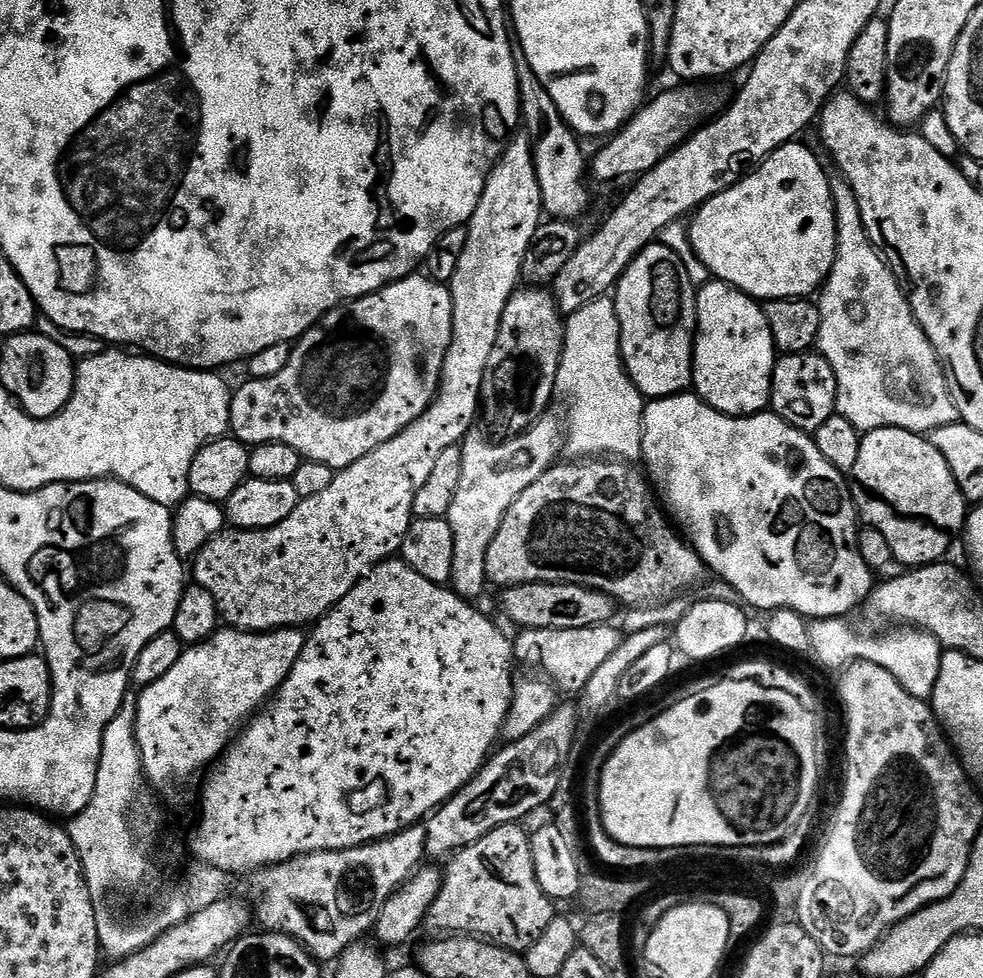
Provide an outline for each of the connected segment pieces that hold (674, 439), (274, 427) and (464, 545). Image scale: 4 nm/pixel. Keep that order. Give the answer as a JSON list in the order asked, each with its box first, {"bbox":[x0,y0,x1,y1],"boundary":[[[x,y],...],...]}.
[{"bbox":[642,394,874,620],"boundary":[[[695,394],[649,399],[644,405],[642,464],[646,469],[647,479],[663,511],[670,517],[671,523],[683,533],[687,543],[695,548],[705,565],[711,571],[713,568],[720,575],[717,577],[723,583],[729,584],[749,609],[789,608],[797,612],[799,616],[812,620],[834,620],[847,617],[849,615],[847,612],[852,612],[855,608],[857,611],[872,593],[874,573],[866,566],[866,562],[862,562],[862,554],[856,545],[858,513],[845,473],[839,472],[834,466],[830,466],[830,462],[826,462],[826,458],[822,458],[815,439],[809,433],[790,426],[781,416],[768,410],[757,412],[755,416],[727,416],[714,410],[705,400]]]},{"bbox":[230,274,454,470],"boundary":[[[413,274],[405,280],[395,280],[372,292],[369,296],[360,296],[357,300],[350,300],[347,304],[340,304],[332,311],[325,314],[319,325],[305,332],[299,340],[292,344],[290,362],[286,362],[286,370],[274,374],[274,378],[265,380],[245,379],[245,384],[240,389],[232,392],[232,405],[230,406],[230,432],[235,439],[242,444],[255,446],[266,442],[282,442],[286,446],[294,446],[298,454],[305,460],[313,460],[322,466],[330,466],[333,470],[348,468],[358,458],[366,458],[370,450],[390,442],[406,426],[427,412],[432,401],[436,399],[436,393],[440,391],[440,376],[444,373],[444,359],[446,350],[450,346],[450,338],[454,330],[454,310],[452,309],[452,290],[447,283],[429,278],[424,274]]]},{"bbox":[447,418,562,601],"boundary":[[[541,418],[531,428],[513,435],[512,440],[504,440],[501,444],[491,444],[488,436],[479,430],[473,430],[462,441],[462,478],[458,482],[458,490],[454,493],[454,503],[447,514],[450,530],[454,530],[454,570],[450,587],[457,596],[465,600],[475,601],[475,596],[484,592],[484,587],[489,587],[490,581],[486,574],[486,554],[490,542],[494,542],[494,534],[498,534],[498,526],[502,526],[502,518],[518,502],[518,494],[526,490],[526,486],[534,486],[542,474],[557,463],[556,455],[562,452],[562,428],[549,418]]]}]

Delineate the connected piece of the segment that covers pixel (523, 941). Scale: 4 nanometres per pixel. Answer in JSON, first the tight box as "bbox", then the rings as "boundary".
{"bbox":[428,823,554,952],"boundary":[[[519,823],[498,826],[498,830],[469,848],[459,849],[447,861],[448,872],[446,868],[438,898],[434,898],[434,906],[428,911],[429,925],[441,928],[444,934],[467,934],[501,944],[511,952],[527,952],[542,930],[550,926],[554,901],[538,886],[532,842],[529,833],[520,827]]]}

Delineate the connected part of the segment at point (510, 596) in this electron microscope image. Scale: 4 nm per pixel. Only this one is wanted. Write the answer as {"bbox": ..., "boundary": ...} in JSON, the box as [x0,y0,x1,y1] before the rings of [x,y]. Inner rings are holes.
{"bbox":[500,582,618,630],"boundary":[[[530,582],[529,584],[515,584],[513,588],[504,588],[501,591],[500,608],[504,611],[504,616],[512,624],[517,624],[517,629],[523,630],[525,628],[533,628],[534,630],[582,630],[586,626],[602,626],[603,624],[612,624],[615,621],[616,611],[618,605],[616,601],[612,600],[606,594],[602,594],[593,588],[583,588],[577,584],[547,584],[546,582]]]}

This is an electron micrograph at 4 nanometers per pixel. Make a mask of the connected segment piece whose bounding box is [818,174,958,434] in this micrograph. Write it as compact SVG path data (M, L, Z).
M839 174L829 175L828 181L830 182L830 194L834 202L834 214L836 215L836 257L834 258L834 266L818 293L818 307L820 310L818 351L821 356L826 358L826 362L830 362L830 366L836 375L836 412L841 416L845 416L862 434L873 432L879 428L901 428L911 432L930 434L935 428L957 423L958 413L956 404L952 400L952 395L948 389L947 375L940 360L936 357L936 351L930 342L930 338L926 338L922 326L914 318L912 308L908 304L907 295L896 280L896 275L892 273L891 268L888 267L878 249L870 242L870 238L866 234L866 226L862 222L862 210L858 210L858 198L854 198L854 190L849 186L847 180Z

